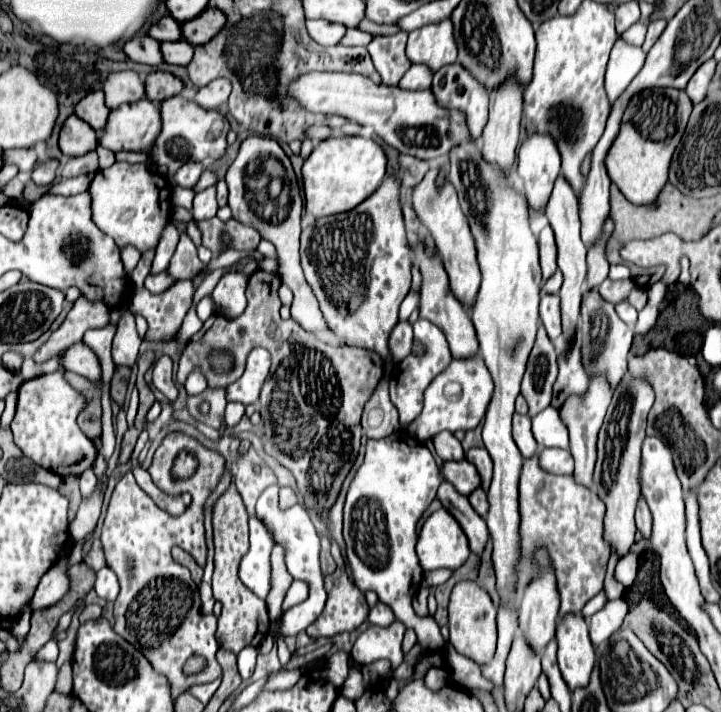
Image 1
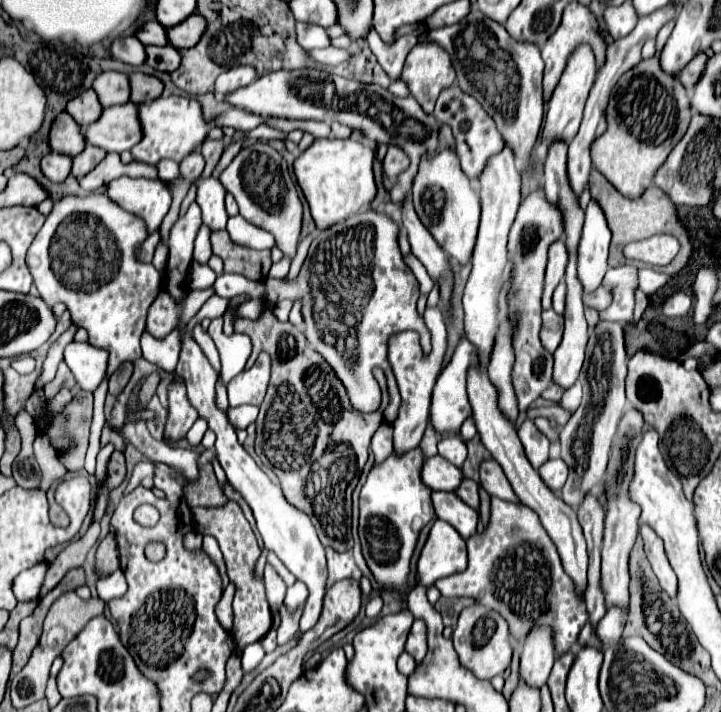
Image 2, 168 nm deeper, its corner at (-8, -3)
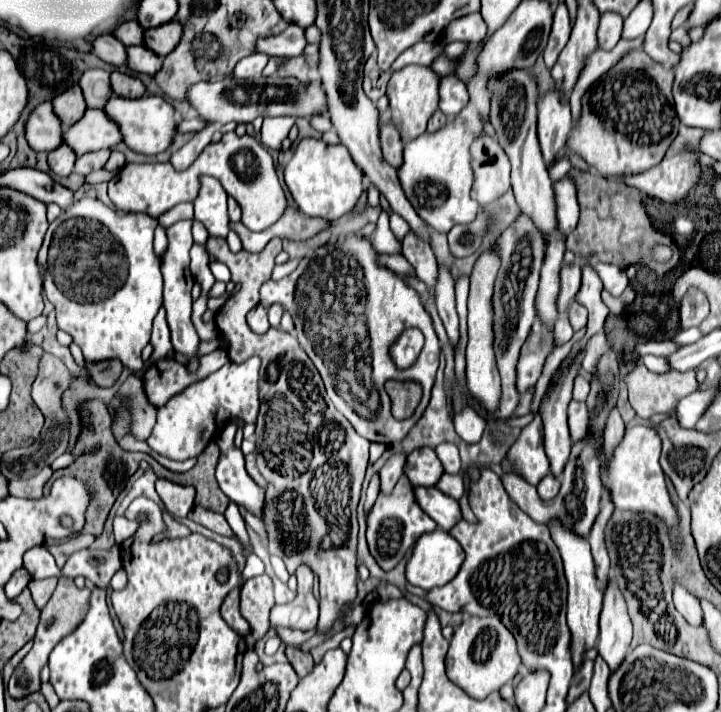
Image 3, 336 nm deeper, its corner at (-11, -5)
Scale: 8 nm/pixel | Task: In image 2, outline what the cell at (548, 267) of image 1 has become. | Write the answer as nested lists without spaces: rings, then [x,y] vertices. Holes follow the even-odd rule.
[[[557,240],[549,248],[549,262],[547,262],[547,274],[545,274],[545,290],[543,290],[543,308],[551,308],[551,294],[555,286],[563,280],[567,266],[567,248],[563,240]]]

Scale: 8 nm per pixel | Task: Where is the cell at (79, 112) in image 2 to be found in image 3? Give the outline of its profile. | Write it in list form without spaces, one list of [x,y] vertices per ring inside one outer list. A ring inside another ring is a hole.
[[[74,84],[74,88],[68,88],[68,90],[64,90],[62,94],[54,96],[54,98],[52,98],[52,108],[54,108],[54,114],[56,114],[56,116],[60,118],[60,122],[62,122],[62,128],[68,128],[68,126],[74,124],[76,120],[80,120],[80,116],[82,116],[84,110],[86,110],[86,104],[84,104],[80,86]]]

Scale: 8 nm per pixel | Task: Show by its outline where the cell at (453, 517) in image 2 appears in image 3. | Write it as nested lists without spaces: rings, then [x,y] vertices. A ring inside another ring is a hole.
[[[416,486],[416,488],[414,488],[414,496],[416,496],[416,502],[420,504],[420,508],[422,508],[442,530],[450,530],[452,524],[456,524],[456,520],[462,518],[458,502],[452,500],[450,496],[440,494],[438,488]]]

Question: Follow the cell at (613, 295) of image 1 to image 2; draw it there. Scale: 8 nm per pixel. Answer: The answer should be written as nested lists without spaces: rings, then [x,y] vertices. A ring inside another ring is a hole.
[[[599,286],[595,292],[591,292],[591,294],[585,296],[585,306],[593,306],[597,310],[609,308],[611,302],[613,302],[613,294],[605,286]]]

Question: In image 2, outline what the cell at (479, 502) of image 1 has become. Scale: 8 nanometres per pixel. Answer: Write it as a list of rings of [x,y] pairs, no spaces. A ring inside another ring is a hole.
[[[465,478],[465,480],[463,480],[463,486],[457,488],[457,496],[459,496],[465,504],[469,504],[471,508],[479,510],[479,484],[477,484],[477,482]]]

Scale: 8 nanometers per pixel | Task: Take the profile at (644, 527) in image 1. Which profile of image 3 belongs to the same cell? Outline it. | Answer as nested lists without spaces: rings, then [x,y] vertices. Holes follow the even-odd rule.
[[[674,586],[674,604],[676,604],[676,610],[688,620],[688,624],[702,626],[700,600],[690,596],[682,586]]]

